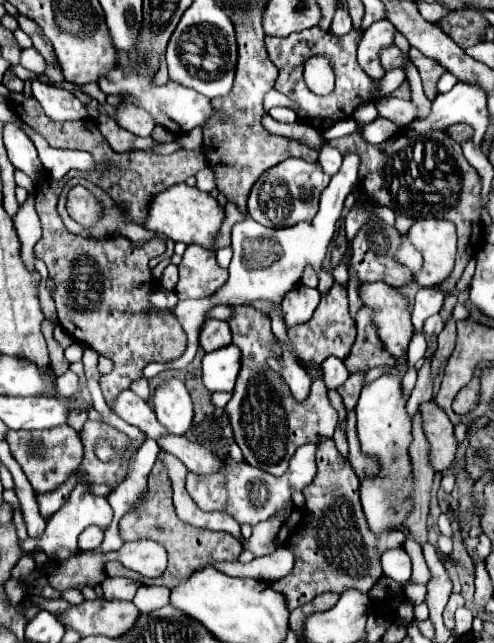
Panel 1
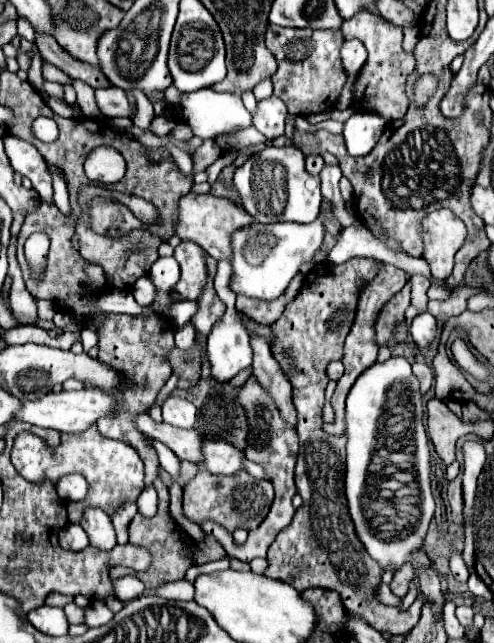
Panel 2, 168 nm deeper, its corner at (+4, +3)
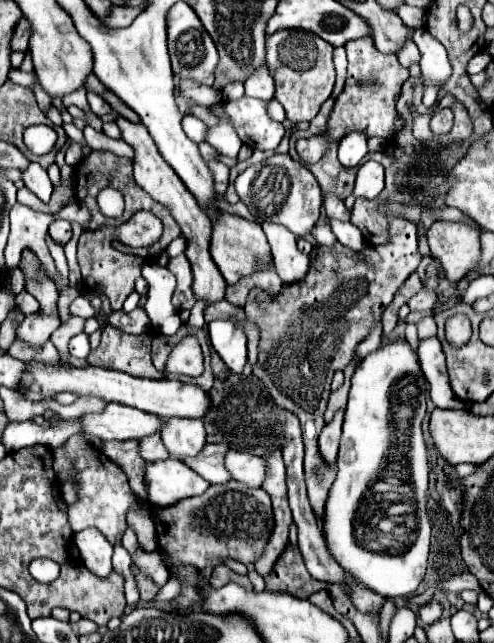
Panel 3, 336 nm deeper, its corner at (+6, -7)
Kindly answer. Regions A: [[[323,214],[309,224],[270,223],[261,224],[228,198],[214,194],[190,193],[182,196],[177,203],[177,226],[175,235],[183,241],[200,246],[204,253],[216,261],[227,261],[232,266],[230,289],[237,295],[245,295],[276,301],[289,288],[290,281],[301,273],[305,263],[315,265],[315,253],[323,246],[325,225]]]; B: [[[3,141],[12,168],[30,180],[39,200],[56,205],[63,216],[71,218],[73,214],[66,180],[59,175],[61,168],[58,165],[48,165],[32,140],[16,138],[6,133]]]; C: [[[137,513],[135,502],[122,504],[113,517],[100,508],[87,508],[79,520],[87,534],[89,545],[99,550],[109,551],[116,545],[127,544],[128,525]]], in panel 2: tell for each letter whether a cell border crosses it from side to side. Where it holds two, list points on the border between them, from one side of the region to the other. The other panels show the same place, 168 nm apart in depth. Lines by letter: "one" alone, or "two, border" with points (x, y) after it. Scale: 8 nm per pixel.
A: two, border (255, 222), (252, 222), (247, 227), (240, 228), (231, 237), (231, 262)
B: two, border (48, 165), (48, 171), (52, 180), (53, 202), (55, 204)
C: two, border (111, 517), (110, 521), (117, 544)

